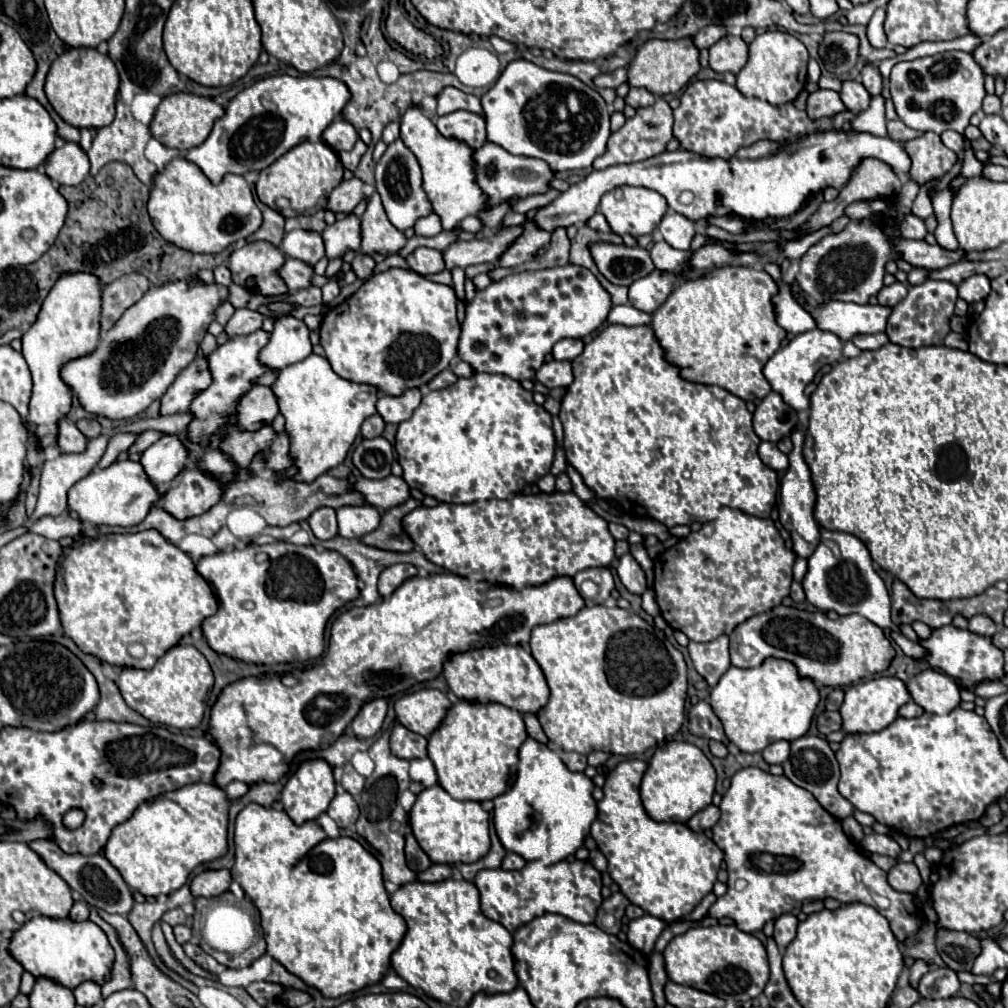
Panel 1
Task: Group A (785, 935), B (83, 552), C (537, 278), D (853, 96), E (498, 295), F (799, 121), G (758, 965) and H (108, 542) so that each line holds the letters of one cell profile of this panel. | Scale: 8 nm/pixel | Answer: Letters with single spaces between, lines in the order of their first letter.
A
B H
C E
D
F
G

